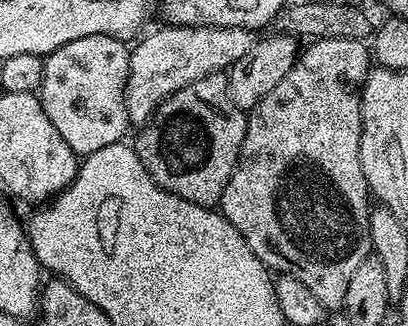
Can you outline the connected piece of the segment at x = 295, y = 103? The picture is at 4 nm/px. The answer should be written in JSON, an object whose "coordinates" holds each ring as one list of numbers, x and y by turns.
{"coordinates":[[316,38,310,44,304,45,299,52,299,59,293,64,293,68,289,68,289,72,283,79,281,84,277,84,277,88,273,88,273,92,269,92,269,96,265,96,256,106,247,114,247,127,245,128,245,140,241,144,241,152,239,153,239,162,235,165,235,171,231,174,229,184,225,184,223,189,223,201,221,203,221,212,229,220,229,224,233,224,233,228,237,228,237,232,245,240,245,244,249,244,249,248,253,248,253,252,263,261,272,271,290,272,297,280,301,280,305,284,305,288,309,288,309,292,313,292,313,296,317,296,317,300,321,300,321,304,328,308,342,307,345,300,345,292,349,288,349,280,353,276,353,271,361,264,361,260,372,257,371,249,371,233,369,232,369,216,371,215,372,203,367,203,369,199,369,191,367,181,365,180,365,172,361,168,361,108,359,107,359,92,363,82,367,79,369,71,372,69,373,59,366,41,358,38]]}

